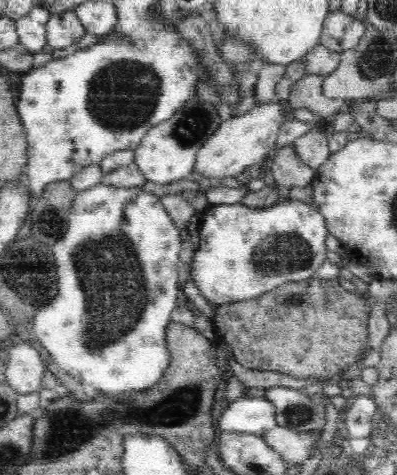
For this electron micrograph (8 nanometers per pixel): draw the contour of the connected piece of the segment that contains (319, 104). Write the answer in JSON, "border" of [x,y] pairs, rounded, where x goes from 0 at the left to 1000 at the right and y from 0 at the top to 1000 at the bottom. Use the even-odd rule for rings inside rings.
{"border":[[[771,156],[748,168],[733,181],[723,208],[733,232],[768,225],[768,229],[783,229],[791,240],[806,246],[849,238],[872,213],[859,206],[819,204],[811,189],[816,166],[814,156]]]}

